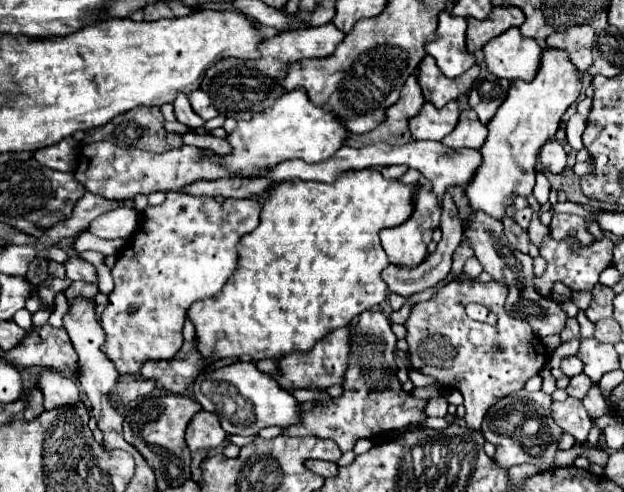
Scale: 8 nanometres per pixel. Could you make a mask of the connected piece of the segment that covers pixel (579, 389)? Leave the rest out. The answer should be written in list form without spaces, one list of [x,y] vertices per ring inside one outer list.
[[[581,373],[581,375],[577,375],[577,377],[571,377],[569,387],[567,387],[567,393],[569,393],[571,397],[575,397],[575,399],[583,399],[591,385],[593,385],[591,379],[585,379],[585,373]]]

